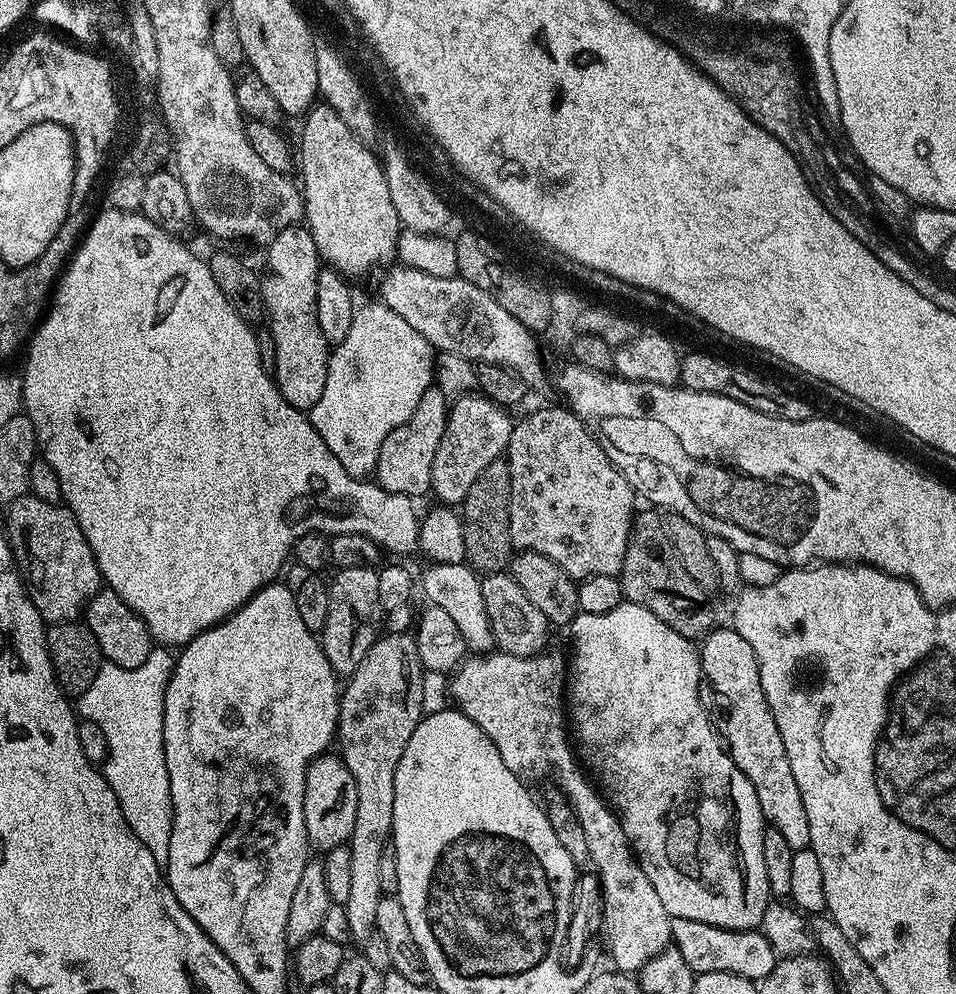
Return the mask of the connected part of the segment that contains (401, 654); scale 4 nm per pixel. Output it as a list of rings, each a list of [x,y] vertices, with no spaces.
[[[389,631],[370,646],[366,658],[358,662],[358,670],[347,677],[340,694],[340,717],[336,723],[339,755],[354,774],[358,786],[358,810],[354,830],[348,839],[352,888],[343,904],[350,918],[350,937],[363,942],[376,932],[378,902],[385,895],[378,870],[382,854],[389,851],[394,822],[394,774],[402,762],[402,750],[410,742],[410,734],[425,715],[422,706],[422,682],[425,669],[420,665],[418,646],[411,631]]]

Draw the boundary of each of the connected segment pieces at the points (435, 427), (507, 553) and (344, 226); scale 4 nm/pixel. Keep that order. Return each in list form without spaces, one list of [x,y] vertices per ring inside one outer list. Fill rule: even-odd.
[[[431,386],[422,394],[414,414],[397,429],[390,431],[382,442],[374,463],[375,483],[388,492],[413,498],[419,498],[423,492],[427,493],[431,489],[434,453],[438,450],[438,442],[442,442],[442,434],[448,425],[449,407],[449,401],[439,387]]]
[[[501,458],[490,462],[482,474],[470,486],[462,505],[464,522],[465,561],[475,568],[477,573],[502,572],[509,567],[514,555],[510,538],[510,466],[507,459]]]
[[[325,102],[317,103],[309,108],[303,117],[302,123],[304,123],[304,129],[300,132],[300,154],[298,150],[298,172],[300,168],[300,176],[304,179],[304,184],[302,183],[302,220],[314,240],[314,246],[318,250],[321,261],[345,278],[360,276],[363,272],[368,272],[371,268],[378,267],[379,264],[384,264],[383,266],[391,265],[398,252],[402,225],[398,218],[398,210],[394,210],[394,201],[390,199],[390,186],[386,186],[386,174],[384,173],[381,157],[377,153],[375,156],[368,149],[369,145],[361,140],[355,132],[352,132],[350,126],[346,126],[346,122],[342,122],[342,118],[338,118],[338,114],[334,114],[334,110]]]

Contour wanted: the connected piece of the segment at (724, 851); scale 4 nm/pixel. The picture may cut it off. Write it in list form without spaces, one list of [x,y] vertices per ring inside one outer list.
[[[627,602],[614,606],[614,610],[606,610],[606,614],[577,612],[571,622],[570,631],[572,631],[572,660],[570,656],[566,664],[566,720],[570,725],[579,759],[583,767],[594,777],[607,803],[620,817],[620,825],[626,834],[628,845],[631,846],[632,853],[642,866],[646,878],[650,878],[650,886],[654,886],[662,906],[666,906],[669,917],[673,921],[678,918],[690,918],[690,922],[706,922],[710,926],[735,932],[759,929],[762,914],[770,903],[766,862],[762,862],[762,838],[766,827],[764,815],[762,806],[758,806],[758,794],[754,794],[754,786],[750,786],[750,778],[746,778],[746,774],[738,770],[738,766],[726,751],[721,737],[720,740],[716,737],[716,732],[712,729],[707,714],[704,713],[704,704],[700,701],[702,673],[699,647],[682,634],[678,634],[678,630],[666,626],[666,622],[658,618],[658,614],[650,614],[646,606]]]

